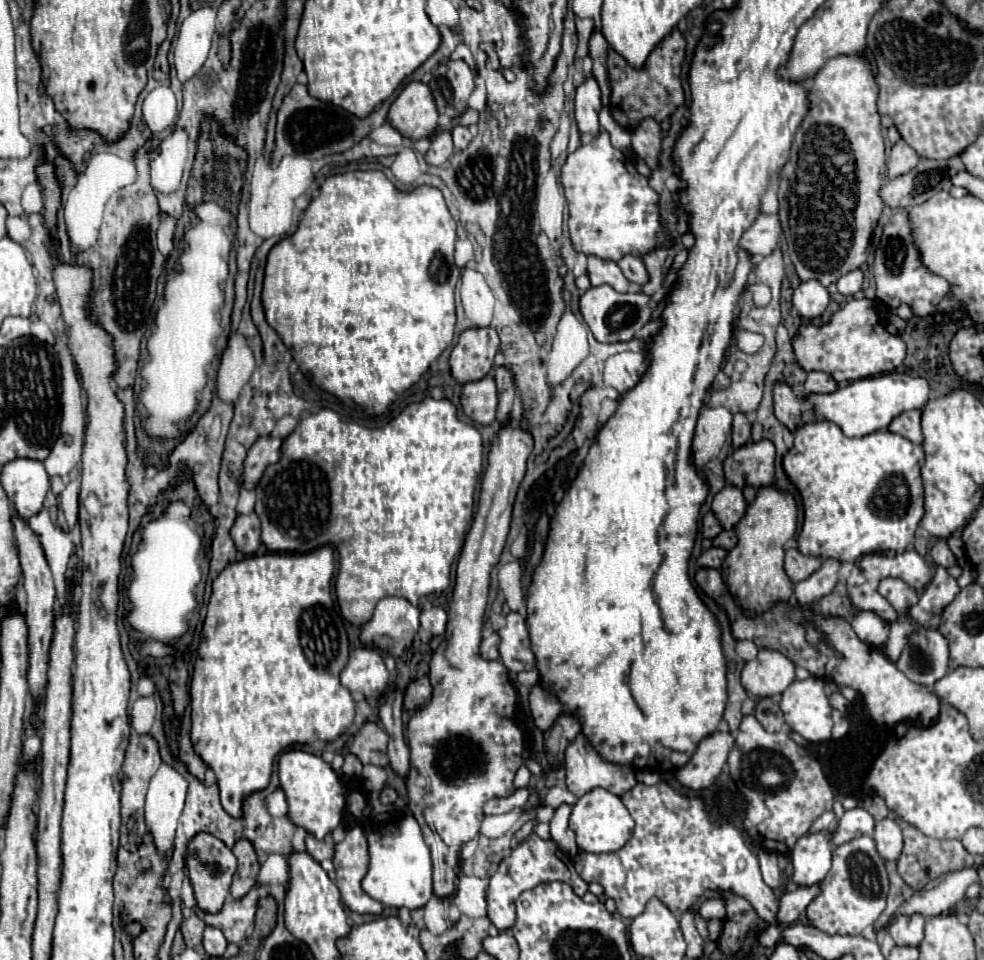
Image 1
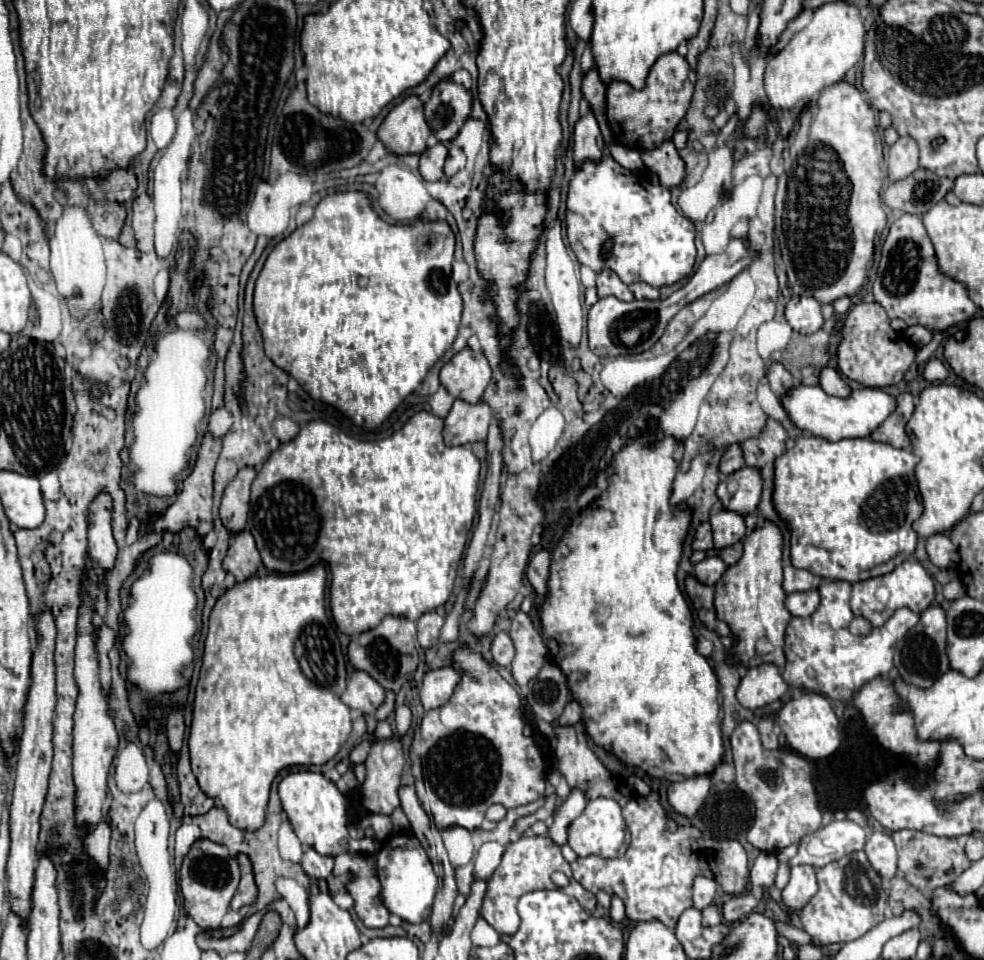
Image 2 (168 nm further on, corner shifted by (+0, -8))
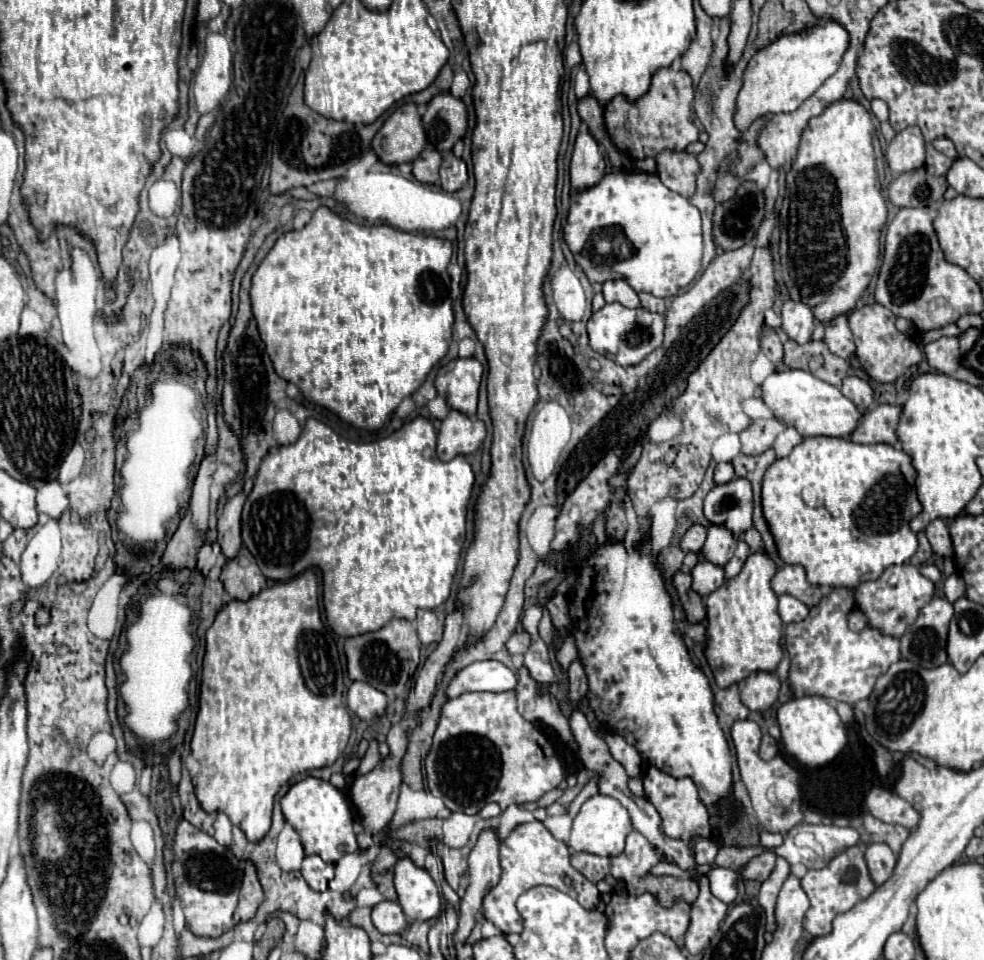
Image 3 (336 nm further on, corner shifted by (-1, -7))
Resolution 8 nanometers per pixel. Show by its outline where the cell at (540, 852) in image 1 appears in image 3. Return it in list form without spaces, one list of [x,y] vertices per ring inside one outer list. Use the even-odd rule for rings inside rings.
[[[533,820],[533,822],[527,822],[527,824],[519,824],[501,842],[501,870],[503,870],[501,880],[483,898],[483,910],[481,912],[483,912],[483,916],[489,922],[493,922],[505,934],[523,930],[523,918],[517,912],[515,902],[517,902],[517,898],[523,892],[527,892],[529,888],[539,886],[539,884],[553,886],[557,890],[567,890],[587,910],[595,910],[597,904],[599,904],[599,890],[597,890],[597,886],[593,882],[589,882],[581,872],[577,872],[571,866],[567,844],[557,840],[557,838],[553,838],[553,834],[539,820]],[[563,874],[569,874],[575,880],[575,888],[567,888],[565,886]]]

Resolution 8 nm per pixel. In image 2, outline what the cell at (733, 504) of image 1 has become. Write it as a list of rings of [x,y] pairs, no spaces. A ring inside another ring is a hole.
[[[720,509],[718,513],[710,515],[710,525],[712,525],[712,531],[714,531],[714,547],[716,549],[734,545],[746,533],[744,517],[740,513],[726,511],[726,509]]]

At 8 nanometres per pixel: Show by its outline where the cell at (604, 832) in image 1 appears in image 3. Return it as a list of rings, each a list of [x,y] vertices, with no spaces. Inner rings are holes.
[[[595,794],[583,802],[579,814],[575,816],[569,846],[577,852],[589,852],[595,856],[619,856],[625,848],[625,838],[631,830],[633,826],[627,810],[615,798]]]

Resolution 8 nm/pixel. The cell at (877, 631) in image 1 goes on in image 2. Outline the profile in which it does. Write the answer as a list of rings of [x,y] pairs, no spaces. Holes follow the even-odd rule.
[[[854,617],[854,621],[850,623],[850,633],[860,635],[860,637],[866,637],[870,633],[870,629],[872,629],[872,625],[864,617]]]

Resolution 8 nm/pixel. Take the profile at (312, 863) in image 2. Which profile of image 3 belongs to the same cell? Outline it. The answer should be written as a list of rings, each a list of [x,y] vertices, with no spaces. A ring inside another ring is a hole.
[[[305,856],[303,866],[301,866],[301,874],[307,880],[309,888],[315,892],[325,892],[327,890],[327,878],[325,878],[325,862],[319,856]]]

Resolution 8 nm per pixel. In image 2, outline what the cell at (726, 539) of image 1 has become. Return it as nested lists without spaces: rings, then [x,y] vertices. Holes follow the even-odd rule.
[[[734,543],[726,549],[710,549],[707,551],[708,556],[718,556],[726,565],[734,565],[738,557],[742,555],[742,543]]]

